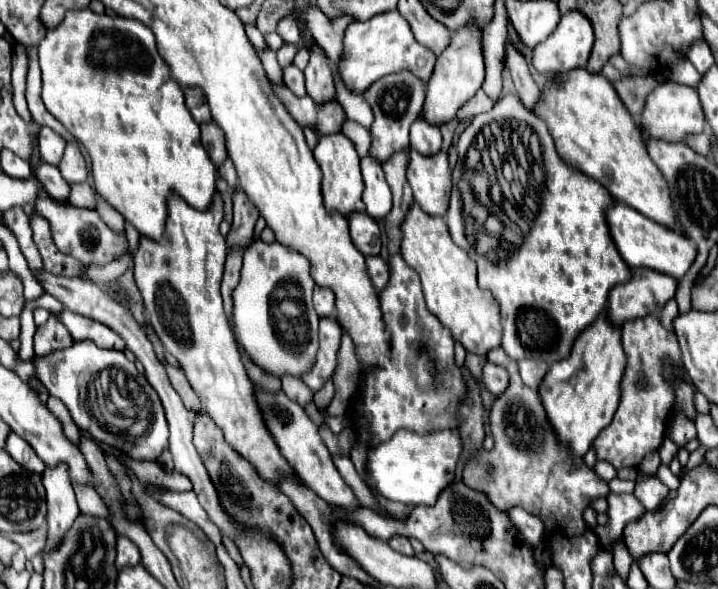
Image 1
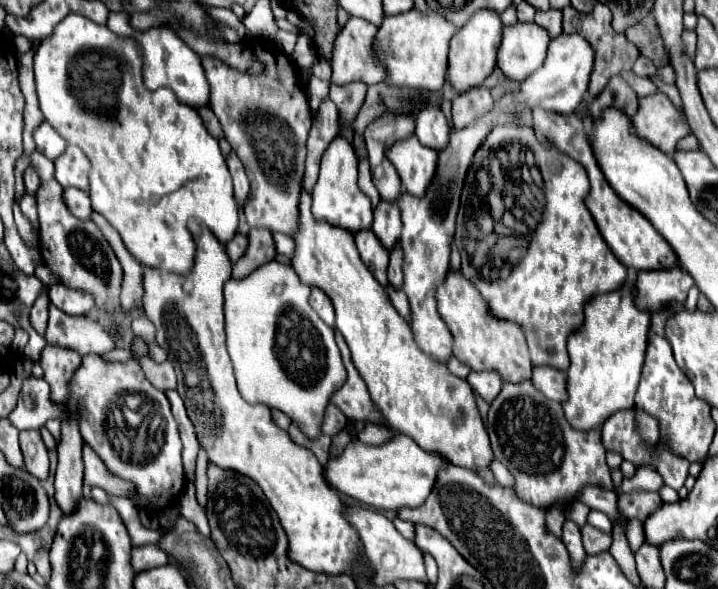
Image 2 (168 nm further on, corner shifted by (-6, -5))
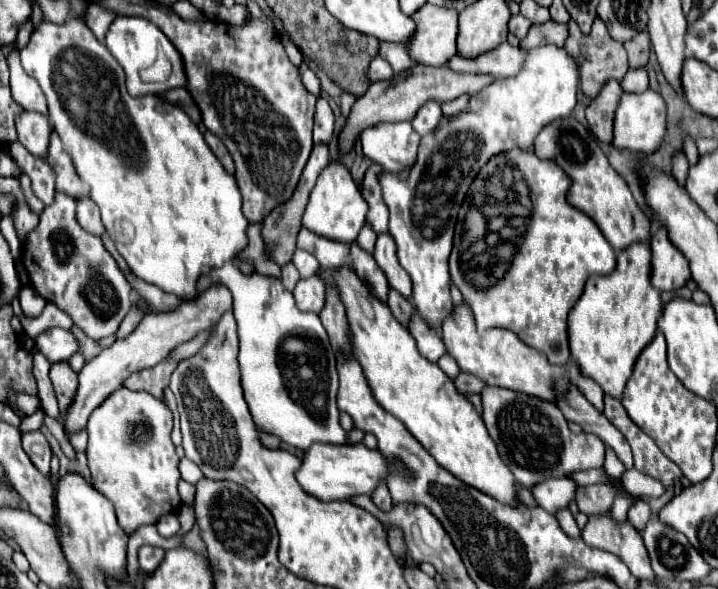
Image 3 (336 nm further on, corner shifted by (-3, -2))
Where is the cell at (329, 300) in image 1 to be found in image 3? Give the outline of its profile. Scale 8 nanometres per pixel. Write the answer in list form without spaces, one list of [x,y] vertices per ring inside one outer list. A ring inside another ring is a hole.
[[[317,277],[313,279],[301,279],[293,291],[297,307],[301,311],[313,311],[321,313],[325,307],[325,283]]]

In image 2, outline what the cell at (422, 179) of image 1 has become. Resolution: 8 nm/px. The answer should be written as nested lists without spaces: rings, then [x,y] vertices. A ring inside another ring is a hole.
[[[412,134],[386,148],[386,158],[396,168],[402,180],[402,188],[408,194],[412,196],[424,194],[428,182],[432,180],[432,174],[436,172],[436,158],[438,158],[436,150],[420,144],[420,140]]]

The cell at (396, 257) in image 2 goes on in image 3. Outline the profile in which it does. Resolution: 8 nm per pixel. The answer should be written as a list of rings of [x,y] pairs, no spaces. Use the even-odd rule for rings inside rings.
[[[391,287],[391,291],[389,291],[389,297],[387,297],[387,305],[389,305],[389,309],[393,311],[393,315],[403,323],[403,325],[407,325],[407,321],[409,321],[409,313],[411,311],[415,311],[413,309],[413,305],[397,291],[397,289],[393,289]]]

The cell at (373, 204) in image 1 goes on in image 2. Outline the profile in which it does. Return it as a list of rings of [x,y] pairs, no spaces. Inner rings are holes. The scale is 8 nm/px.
[[[378,204],[374,210],[372,232],[386,250],[392,250],[400,242],[400,210],[396,210],[396,204]]]

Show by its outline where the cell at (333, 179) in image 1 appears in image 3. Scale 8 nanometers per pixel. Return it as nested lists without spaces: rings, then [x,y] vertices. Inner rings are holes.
[[[333,161],[321,171],[315,189],[311,191],[311,199],[309,199],[309,205],[305,209],[301,223],[303,227],[311,229],[313,233],[321,237],[341,241],[341,243],[351,243],[353,239],[357,239],[359,229],[365,223],[365,207],[367,203],[361,191],[357,189],[349,169],[341,161]]]

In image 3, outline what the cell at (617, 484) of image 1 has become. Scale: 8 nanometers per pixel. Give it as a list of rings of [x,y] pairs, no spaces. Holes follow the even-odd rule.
[[[607,447],[607,457],[605,457],[605,465],[603,465],[603,469],[611,475],[611,477],[615,477],[615,479],[619,479],[623,473],[625,473],[625,467],[623,467],[623,463],[617,459],[617,455],[613,455],[613,451]]]

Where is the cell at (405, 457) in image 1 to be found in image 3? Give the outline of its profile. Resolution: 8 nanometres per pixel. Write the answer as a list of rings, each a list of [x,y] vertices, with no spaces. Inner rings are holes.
[[[315,443],[307,449],[303,465],[297,471],[299,485],[313,497],[321,501],[351,499],[357,495],[373,495],[381,481],[387,481],[389,475],[403,473],[407,481],[413,481],[413,475],[397,459],[387,459],[379,449],[369,449],[363,443],[345,443],[345,445],[323,445]]]

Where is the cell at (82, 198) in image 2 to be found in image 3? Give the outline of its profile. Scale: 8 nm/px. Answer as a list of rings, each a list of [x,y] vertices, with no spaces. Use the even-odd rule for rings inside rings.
[[[89,197],[77,199],[77,221],[91,235],[101,237],[105,233],[105,227],[101,223],[101,217],[99,217],[99,211],[97,211],[97,205]]]

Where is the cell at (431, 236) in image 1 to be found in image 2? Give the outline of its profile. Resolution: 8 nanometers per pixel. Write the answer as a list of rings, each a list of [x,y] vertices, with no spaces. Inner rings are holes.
[[[448,272],[446,282],[438,290],[438,312],[446,320],[452,336],[454,346],[452,354],[470,370],[474,372],[498,372],[504,382],[524,382],[532,378],[534,364],[530,362],[528,346],[524,340],[524,334],[520,326],[508,320],[498,320],[488,314],[486,302],[480,298],[480,292],[472,288],[472,282],[468,282],[460,272]]]

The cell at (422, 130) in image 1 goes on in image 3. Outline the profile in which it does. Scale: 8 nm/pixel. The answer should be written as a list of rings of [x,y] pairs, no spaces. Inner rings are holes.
[[[429,101],[417,111],[417,115],[411,123],[419,135],[427,135],[427,133],[433,133],[437,129],[439,121],[441,121],[441,105],[435,101]]]

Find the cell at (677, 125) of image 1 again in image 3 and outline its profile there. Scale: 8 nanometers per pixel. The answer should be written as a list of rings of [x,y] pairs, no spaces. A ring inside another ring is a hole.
[[[647,89],[643,93],[625,93],[615,113],[613,143],[621,149],[649,155],[649,151],[657,151],[657,147],[661,147],[661,139],[665,137],[665,127],[667,127],[667,109],[659,93],[655,93],[653,89]]]

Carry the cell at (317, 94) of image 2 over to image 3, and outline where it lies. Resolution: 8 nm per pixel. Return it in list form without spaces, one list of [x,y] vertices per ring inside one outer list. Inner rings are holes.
[[[319,97],[317,99],[317,107],[315,107],[315,131],[313,131],[315,143],[329,141],[331,135],[333,135],[333,127],[335,127],[333,111],[331,111],[327,99]]]

